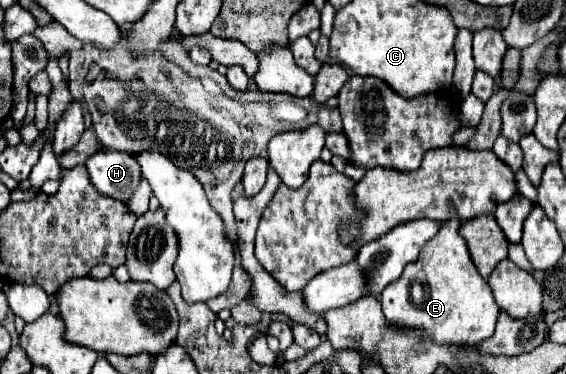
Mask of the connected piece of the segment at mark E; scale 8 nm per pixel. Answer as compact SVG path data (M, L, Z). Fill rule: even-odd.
M452 209L452 219L442 223L442 229L422 247L418 261L408 265L402 277L382 291L380 303L390 323L422 329L434 341L476 347L494 335L500 309L494 305L488 281L476 271L458 227L460 221Z

